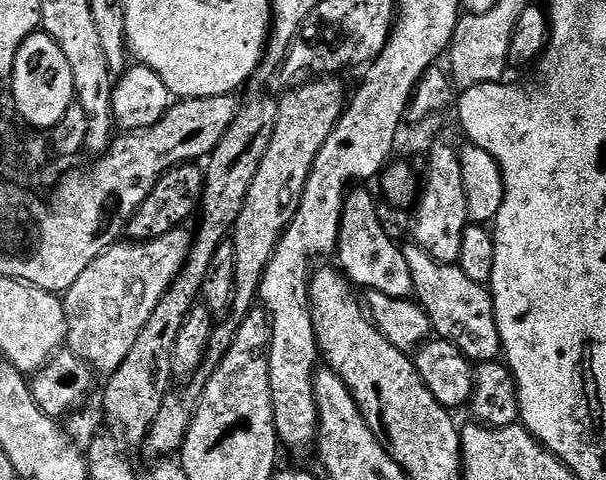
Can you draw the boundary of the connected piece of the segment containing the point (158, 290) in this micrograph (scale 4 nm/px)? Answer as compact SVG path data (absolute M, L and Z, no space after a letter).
M115 242L110 248L102 249L98 258L89 262L85 270L81 270L81 278L77 278L77 282L73 282L73 286L69 286L62 297L67 319L66 347L96 373L116 372L121 362L125 362L129 350L133 350L133 342L137 342L137 334L145 330L145 322L149 322L149 314L153 314L153 310L157 308L157 302L175 281L177 269L185 259L182 251L180 253L163 252L159 256L160 245L155 242L126 243Z

